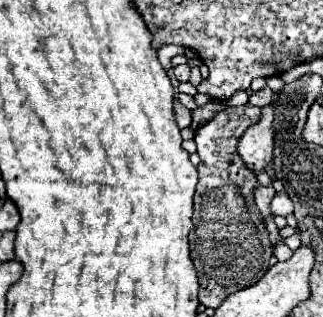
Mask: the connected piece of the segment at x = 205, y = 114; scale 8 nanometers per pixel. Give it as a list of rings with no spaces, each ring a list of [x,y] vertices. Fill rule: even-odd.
[[[208,101],[206,105],[202,105],[202,107],[198,107],[196,111],[192,111],[192,129],[198,129],[198,127],[202,127],[204,123],[208,123],[218,111],[222,111],[226,105],[224,105],[224,101]]]

